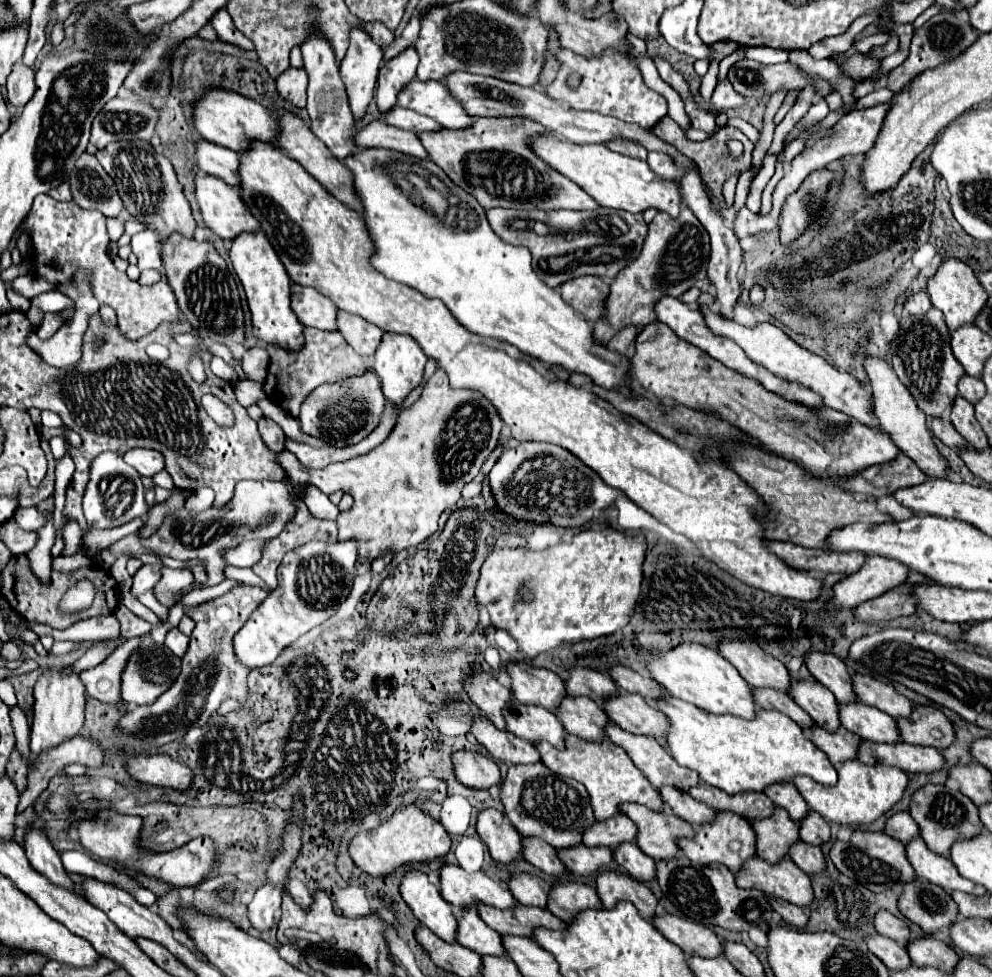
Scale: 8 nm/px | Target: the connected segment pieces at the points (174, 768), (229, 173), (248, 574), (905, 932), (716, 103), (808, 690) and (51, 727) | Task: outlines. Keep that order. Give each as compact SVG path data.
M137 755L129 757L127 769L133 779L149 785L163 785L177 791L189 789L193 777L189 767L169 759L167 755Z
M205 139L195 141L195 159L201 171L237 185L237 153Z
M227 565L224 569L226 579L235 579L253 586L265 587L265 582L251 568L238 568Z
M879 911L875 915L875 929L879 935L885 935L893 941L897 941L901 947L907 947L911 943L911 933L909 933L909 927L903 919L891 915L889 911Z
M719 81L715 87L715 93L711 97L711 109L715 113L725 113L727 109L735 109L741 107L749 97L741 97L741 93L737 93L733 89L733 85L729 81Z
M793 681L793 689L789 691L795 699L795 703L811 715L811 719L827 729L827 731L837 731L841 727L839 721L839 703L825 689L821 683L811 683L811 681Z
M51 669L45 671L35 685L35 715L33 715L33 725L31 725L31 753L41 755L43 751L49 751L63 741L73 739L85 719L83 719L83 709L85 709L85 687L81 685L79 677L75 673L61 677L61 669Z

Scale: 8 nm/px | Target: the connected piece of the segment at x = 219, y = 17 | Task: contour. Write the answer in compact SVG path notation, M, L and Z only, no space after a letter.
M221 9L221 13L217 13L217 15L211 19L211 23L213 23L213 27L215 27L219 39L229 41L229 43L235 43L235 45L239 45L239 47L243 47L243 49L253 49L253 43L251 43L249 39L245 39L245 37L237 31L237 27L233 25L233 21L231 21L227 9Z

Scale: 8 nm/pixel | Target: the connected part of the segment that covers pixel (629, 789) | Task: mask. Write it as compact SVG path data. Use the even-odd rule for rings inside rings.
M567 735L567 749L565 751L553 749L551 745L545 745L545 741L537 743L537 749L541 753L543 765L547 765L551 771L555 771L559 775L573 777L585 785L585 789L589 791L591 803L593 803L595 817L599 821L607 821L609 817L615 817L621 811L623 803L641 803L641 805L645 805L657 813L667 811L667 805L661 799L661 795L657 793L657 789L653 789L649 785L649 781L633 765L629 755L621 747L615 747L609 741L591 743L591 741Z

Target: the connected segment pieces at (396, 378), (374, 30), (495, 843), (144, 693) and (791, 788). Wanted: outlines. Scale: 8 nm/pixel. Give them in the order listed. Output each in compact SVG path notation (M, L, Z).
M383 333L381 343L373 355L373 369L381 377L381 387L385 397L391 403L401 403L407 393L419 385L423 377L423 367L425 367L427 355L421 351L419 343L411 335L401 335L401 333Z
M365 23L365 29L369 29L371 37L373 37L381 47L385 47L385 45L389 45L389 43L393 41L393 31L385 29L385 25L381 25L381 23Z
M483 809L477 817L477 833L489 847L491 857L497 863L513 863L523 857L521 835L511 821L497 809Z
M145 635L141 647L133 653L133 657L129 659L129 665L123 673L121 695L125 697L125 701L129 705L151 705L159 695L163 695L173 685L173 681L179 675L179 667L181 667L179 657L175 657L165 645L157 645Z
M773 785L773 789L765 789L765 793L777 807L785 809L793 821L799 823L807 817L809 807L795 785Z

